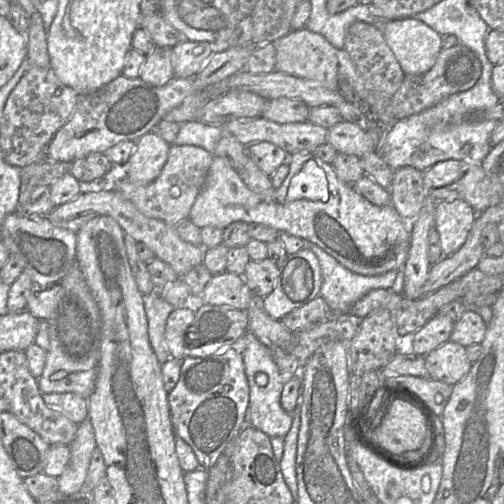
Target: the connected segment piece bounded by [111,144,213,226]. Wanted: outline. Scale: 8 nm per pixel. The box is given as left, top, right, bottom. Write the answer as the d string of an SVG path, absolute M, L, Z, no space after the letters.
M170 144L168 158L160 175L148 185L131 183L122 169L114 167L111 172L114 175L114 191L130 200L144 216L176 226L188 219L195 199L206 181L212 160L213 155L201 147Z

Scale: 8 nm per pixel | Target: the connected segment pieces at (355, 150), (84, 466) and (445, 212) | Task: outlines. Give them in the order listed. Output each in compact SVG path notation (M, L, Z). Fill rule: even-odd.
M344 120L328 129L326 143L331 145L337 152L358 157L377 151L370 133L356 124Z
M88 418L79 424L76 437L68 446L71 457L66 470L58 477L58 490L73 494L82 489L97 446L94 428Z
M463 200L436 202L435 228L444 256L450 256L461 248L476 217L477 213Z

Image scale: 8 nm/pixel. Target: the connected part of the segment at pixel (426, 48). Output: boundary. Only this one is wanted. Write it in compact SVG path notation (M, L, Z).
M411 17L383 22L382 34L405 75L430 70L443 48L441 35Z

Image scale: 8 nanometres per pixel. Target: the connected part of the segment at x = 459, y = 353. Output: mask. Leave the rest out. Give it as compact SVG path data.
M448 341L425 356L429 377L449 385L456 385L470 371L466 348Z

